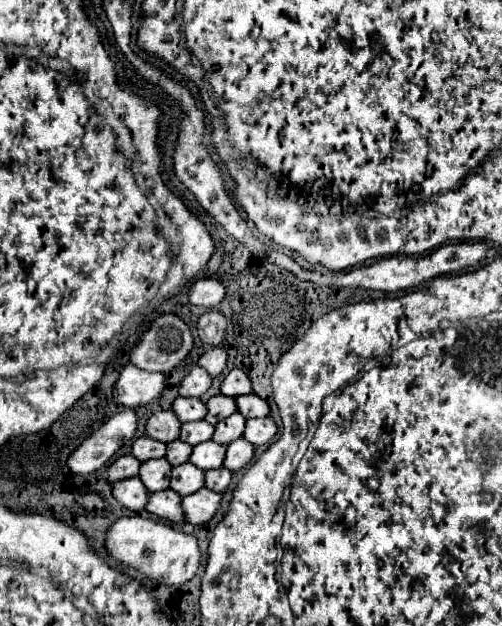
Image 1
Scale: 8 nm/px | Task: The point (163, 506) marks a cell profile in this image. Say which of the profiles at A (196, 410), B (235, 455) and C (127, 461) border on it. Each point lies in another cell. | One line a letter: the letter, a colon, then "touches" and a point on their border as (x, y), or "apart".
A: apart
B: apart
C: apart

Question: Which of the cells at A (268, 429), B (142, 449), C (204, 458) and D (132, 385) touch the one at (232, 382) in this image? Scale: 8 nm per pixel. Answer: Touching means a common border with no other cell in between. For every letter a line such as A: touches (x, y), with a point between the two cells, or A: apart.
A: apart
B: apart
C: apart
D: apart

